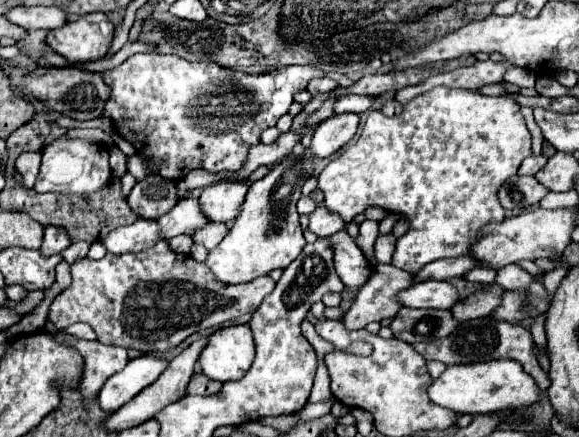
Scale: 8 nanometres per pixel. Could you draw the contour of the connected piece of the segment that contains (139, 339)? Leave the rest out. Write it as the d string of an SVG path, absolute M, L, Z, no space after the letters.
M159 240L155 246L143 252L131 254L105 254L101 260L81 260L71 264L71 286L61 292L53 304L49 306L47 320L55 324L55 328L63 330L75 322L89 322L95 330L97 340L103 344L135 348L139 352L167 352L181 344L187 336L201 332L211 326L221 326L227 320L233 320L241 314L253 314L263 298L275 288L275 282L269 276L259 276L247 284L223 284L211 276L211 270L193 260L189 254L177 254L169 248L165 240Z

